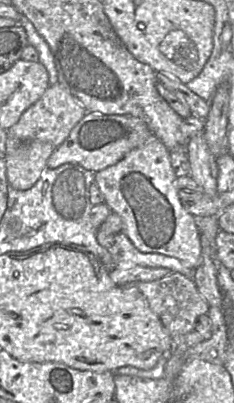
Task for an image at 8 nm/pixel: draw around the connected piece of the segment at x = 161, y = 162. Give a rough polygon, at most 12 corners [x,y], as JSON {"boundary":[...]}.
{"boundary":[[151,137],[94,183],[137,250],[201,262],[170,150]]}

